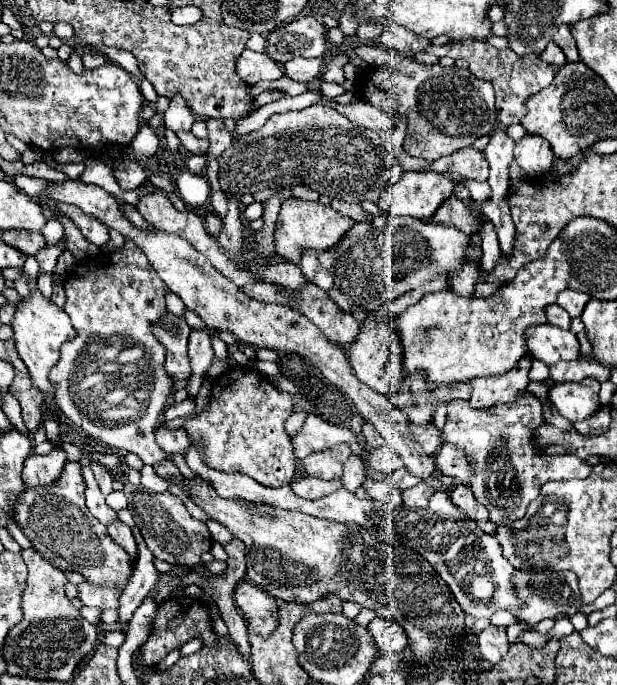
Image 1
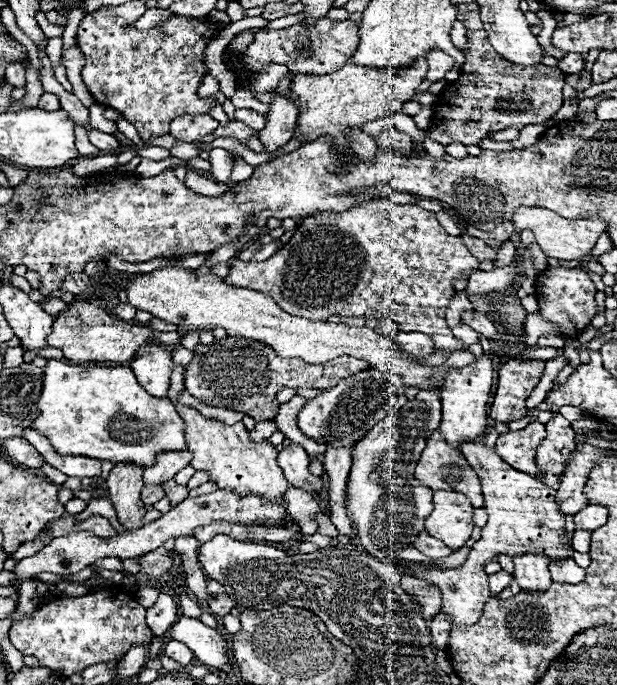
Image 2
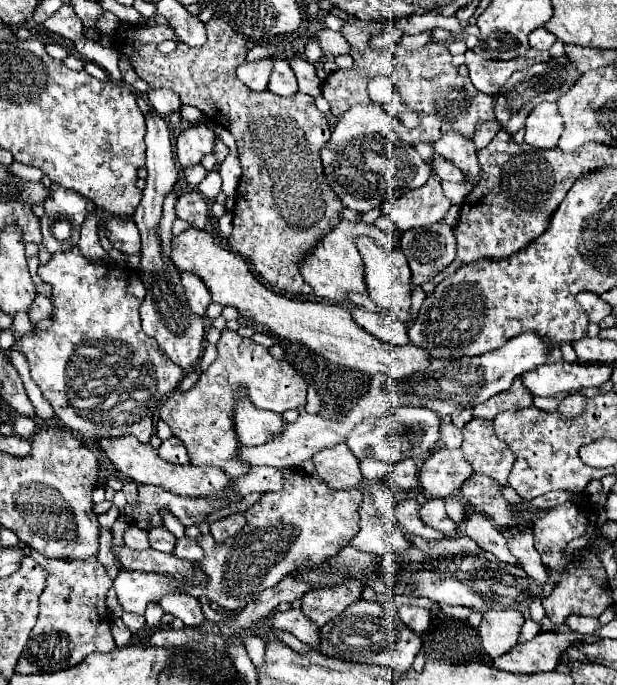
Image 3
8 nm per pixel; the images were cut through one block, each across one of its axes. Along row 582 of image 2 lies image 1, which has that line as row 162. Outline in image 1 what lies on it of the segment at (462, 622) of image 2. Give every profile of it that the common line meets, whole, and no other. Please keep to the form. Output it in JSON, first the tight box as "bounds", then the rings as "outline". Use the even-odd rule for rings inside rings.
{"bounds":[430,148,488,182],"outline":[[[462,148],[456,150],[450,156],[444,156],[440,160],[434,160],[434,164],[438,166],[430,166],[430,170],[438,172],[438,174],[446,174],[452,176],[456,180],[477,180],[478,182],[486,182],[488,180],[488,162],[484,152],[476,150],[476,148]]]}

